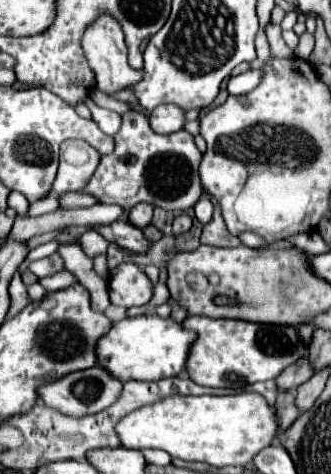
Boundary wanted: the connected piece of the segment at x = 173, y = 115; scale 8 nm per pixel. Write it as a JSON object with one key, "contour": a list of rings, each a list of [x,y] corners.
{"contour":[[[162,104],[160,108],[152,110],[148,122],[156,134],[172,134],[184,128],[184,110],[176,108],[174,104]]]}

